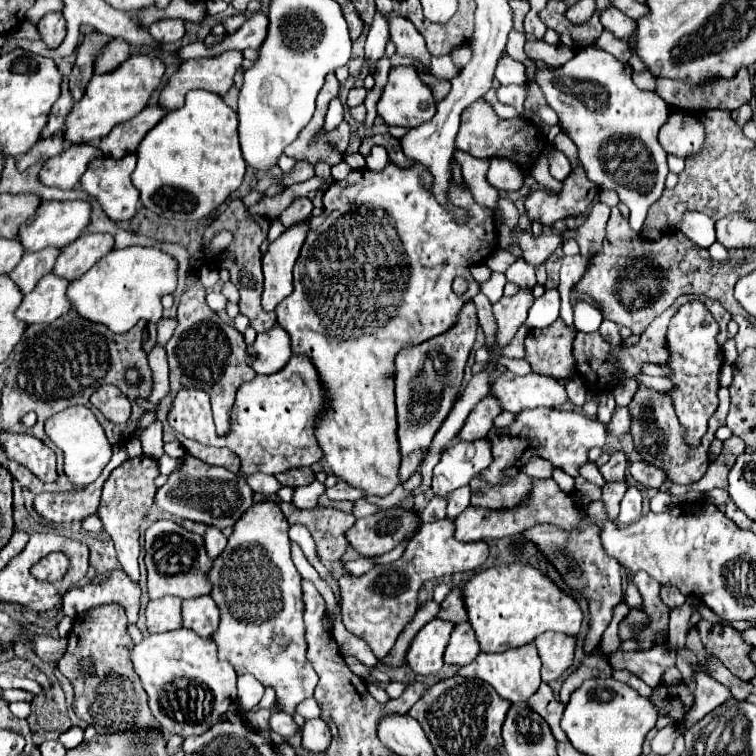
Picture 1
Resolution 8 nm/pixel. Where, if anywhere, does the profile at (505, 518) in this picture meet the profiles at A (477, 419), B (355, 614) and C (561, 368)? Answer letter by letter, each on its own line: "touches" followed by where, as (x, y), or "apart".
A: apart
B: touches (466, 541)
C: apart

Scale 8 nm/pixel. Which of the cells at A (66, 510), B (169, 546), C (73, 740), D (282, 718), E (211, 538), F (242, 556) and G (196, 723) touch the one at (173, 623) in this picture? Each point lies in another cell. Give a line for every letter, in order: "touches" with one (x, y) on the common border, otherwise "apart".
A: apart
B: touches (167, 595)
C: apart
D: apart
E: apart
F: apart
G: touches (166, 631)

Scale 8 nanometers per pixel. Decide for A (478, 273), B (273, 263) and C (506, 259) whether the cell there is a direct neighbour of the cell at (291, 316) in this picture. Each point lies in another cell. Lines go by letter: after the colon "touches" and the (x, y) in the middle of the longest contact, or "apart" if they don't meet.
A: touches (471, 274)
B: touches (292, 273)
C: touches (490, 254)

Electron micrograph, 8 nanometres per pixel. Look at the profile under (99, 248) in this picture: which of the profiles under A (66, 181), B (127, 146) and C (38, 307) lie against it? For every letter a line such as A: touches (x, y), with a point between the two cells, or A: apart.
A: apart
B: apart
C: touches (60, 276)

